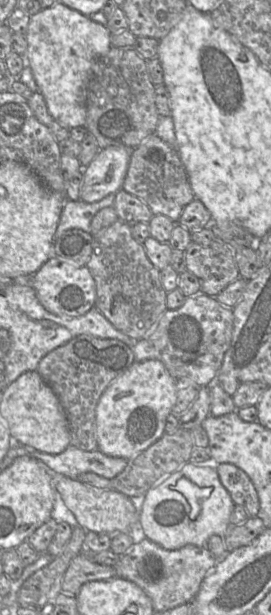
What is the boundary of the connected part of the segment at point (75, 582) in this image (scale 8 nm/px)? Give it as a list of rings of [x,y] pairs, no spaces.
[[[83,550],[71,560],[63,577],[61,592],[67,595],[77,595],[80,588],[87,582],[114,577],[117,577],[117,574],[113,566],[93,562]]]

